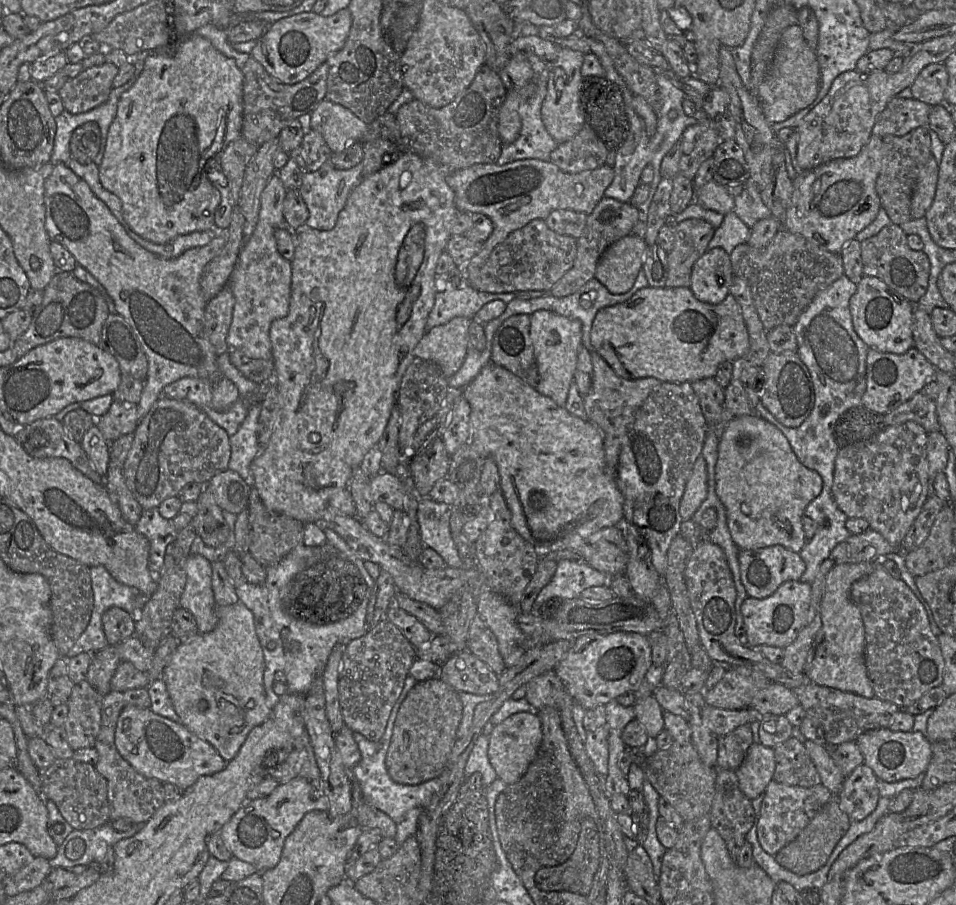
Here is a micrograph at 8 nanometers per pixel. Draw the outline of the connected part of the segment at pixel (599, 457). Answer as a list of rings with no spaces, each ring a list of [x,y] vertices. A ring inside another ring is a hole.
[[[491,362],[484,366],[479,374],[463,388],[462,394],[471,408],[469,444],[482,458],[491,457],[495,460],[500,476],[500,491],[511,512],[511,525],[522,538],[533,546],[558,545],[560,540],[570,533],[587,537],[603,528],[617,527],[621,531],[627,528],[623,512],[623,497],[617,487],[614,474],[610,474],[606,464],[603,433],[589,419],[583,420],[572,415],[565,407],[560,407],[550,397],[538,393],[535,388],[523,382],[509,370]]]

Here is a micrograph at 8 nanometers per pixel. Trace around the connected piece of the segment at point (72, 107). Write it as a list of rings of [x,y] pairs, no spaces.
[[[109,62],[83,70],[57,91],[64,109],[71,114],[80,114],[105,103],[118,72],[119,68]]]

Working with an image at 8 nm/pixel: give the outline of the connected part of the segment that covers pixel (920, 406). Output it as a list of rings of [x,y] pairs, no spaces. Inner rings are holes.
[[[921,392],[885,414],[883,421],[886,426],[914,421],[921,425],[927,433],[940,431],[936,415],[936,402]]]

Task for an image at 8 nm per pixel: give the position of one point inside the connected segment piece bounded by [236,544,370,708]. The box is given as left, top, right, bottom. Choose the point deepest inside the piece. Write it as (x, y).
(302, 651)

